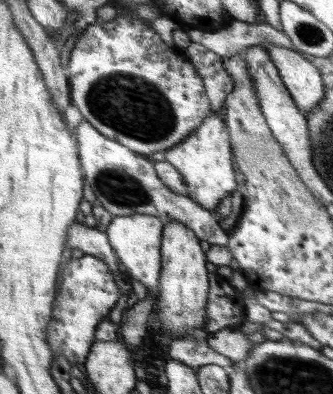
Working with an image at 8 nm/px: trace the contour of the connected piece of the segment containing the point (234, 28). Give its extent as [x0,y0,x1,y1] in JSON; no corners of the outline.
[187,19,296,58]

